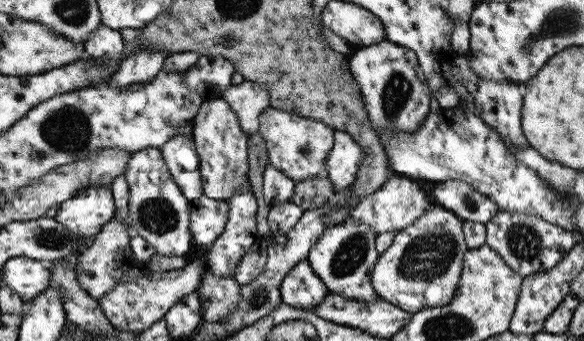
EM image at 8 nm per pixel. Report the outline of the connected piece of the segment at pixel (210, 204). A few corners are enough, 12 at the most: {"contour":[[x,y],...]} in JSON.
{"contour":[[193,200],[190,223],[197,244],[210,246],[229,220],[226,200]]}

